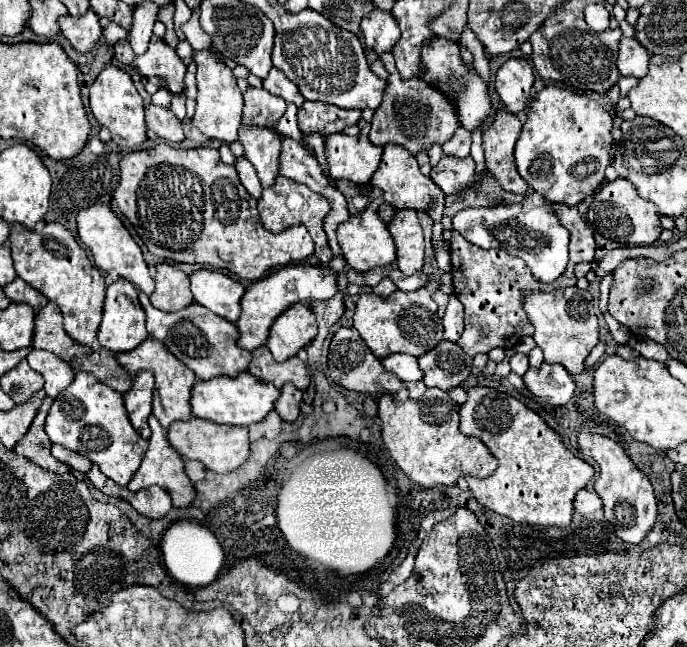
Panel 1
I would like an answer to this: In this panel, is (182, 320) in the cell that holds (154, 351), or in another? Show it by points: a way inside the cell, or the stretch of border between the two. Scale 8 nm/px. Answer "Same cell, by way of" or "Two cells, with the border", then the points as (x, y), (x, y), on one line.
Two cells, with the border (149, 337), (164, 344), (178, 360), (181, 360), (192, 370), (197, 379)

